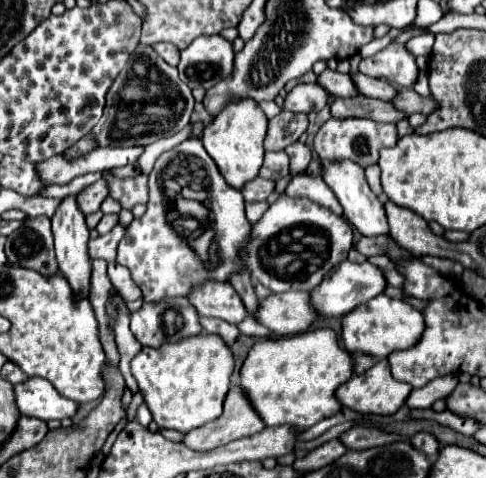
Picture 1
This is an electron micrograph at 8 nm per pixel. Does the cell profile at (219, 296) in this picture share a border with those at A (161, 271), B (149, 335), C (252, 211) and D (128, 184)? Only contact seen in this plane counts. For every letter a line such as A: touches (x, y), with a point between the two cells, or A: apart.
A: touches (206, 281)
B: touches (192, 306)
C: apart
D: apart

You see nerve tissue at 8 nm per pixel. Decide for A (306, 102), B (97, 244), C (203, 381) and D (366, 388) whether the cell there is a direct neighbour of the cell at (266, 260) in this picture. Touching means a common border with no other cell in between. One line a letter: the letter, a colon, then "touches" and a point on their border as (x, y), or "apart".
A: apart
B: apart
C: apart
D: apart

